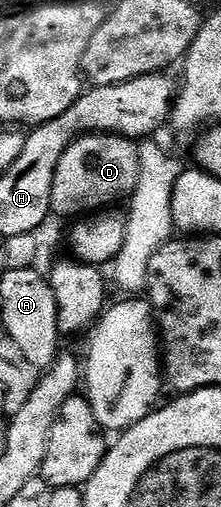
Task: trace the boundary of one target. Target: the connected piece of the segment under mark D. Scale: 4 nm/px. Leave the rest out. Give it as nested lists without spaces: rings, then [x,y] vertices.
[[[91,133],[70,143],[57,162],[53,173],[51,212],[62,217],[80,217],[110,206],[132,196],[140,177],[139,144],[122,135]]]

